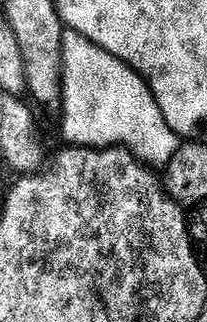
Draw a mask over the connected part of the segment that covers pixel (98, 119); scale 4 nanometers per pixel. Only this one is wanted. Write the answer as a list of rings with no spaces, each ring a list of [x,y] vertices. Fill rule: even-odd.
[[[66,28],[62,31],[62,134],[72,146],[124,146],[154,168],[165,168],[180,145],[178,133],[164,120],[154,94],[146,81],[126,62],[90,42],[82,34]]]

